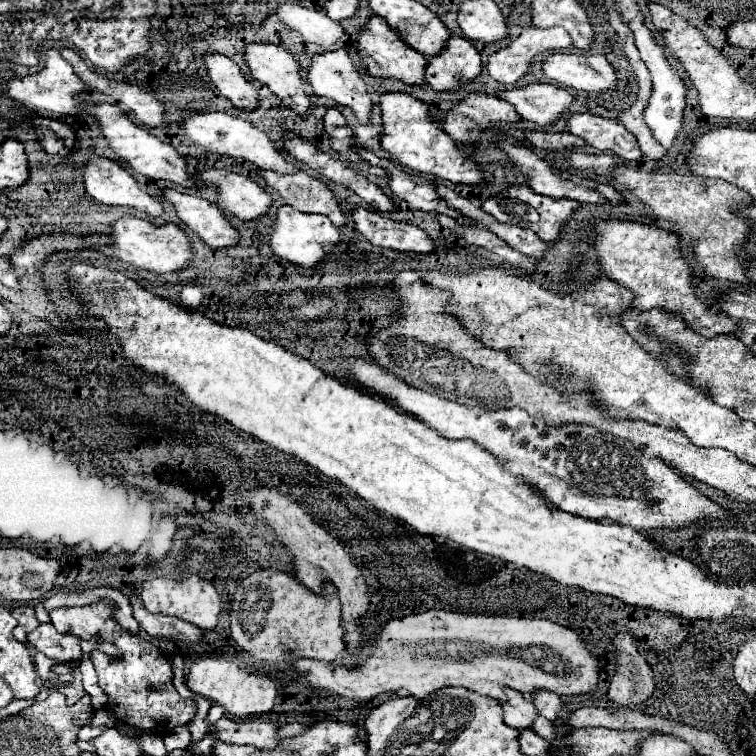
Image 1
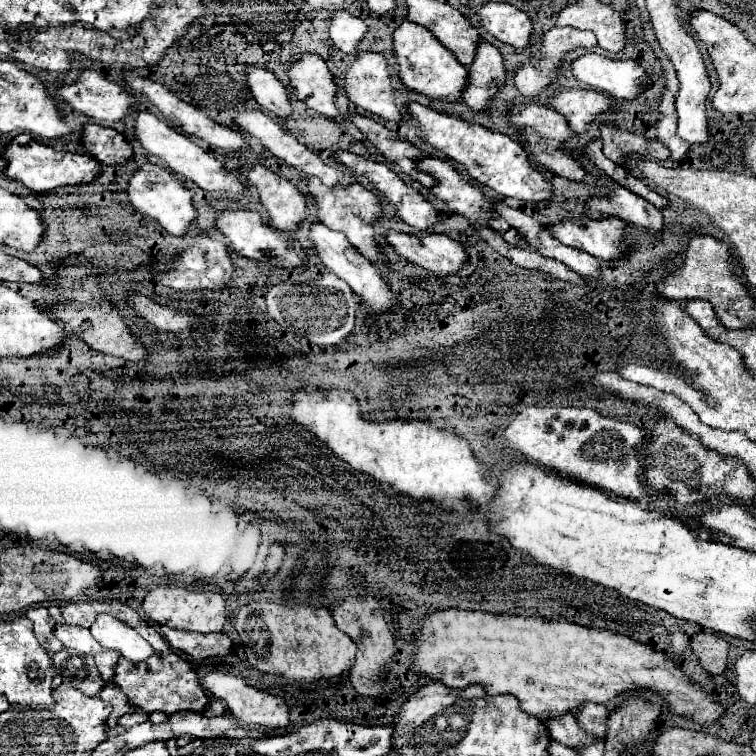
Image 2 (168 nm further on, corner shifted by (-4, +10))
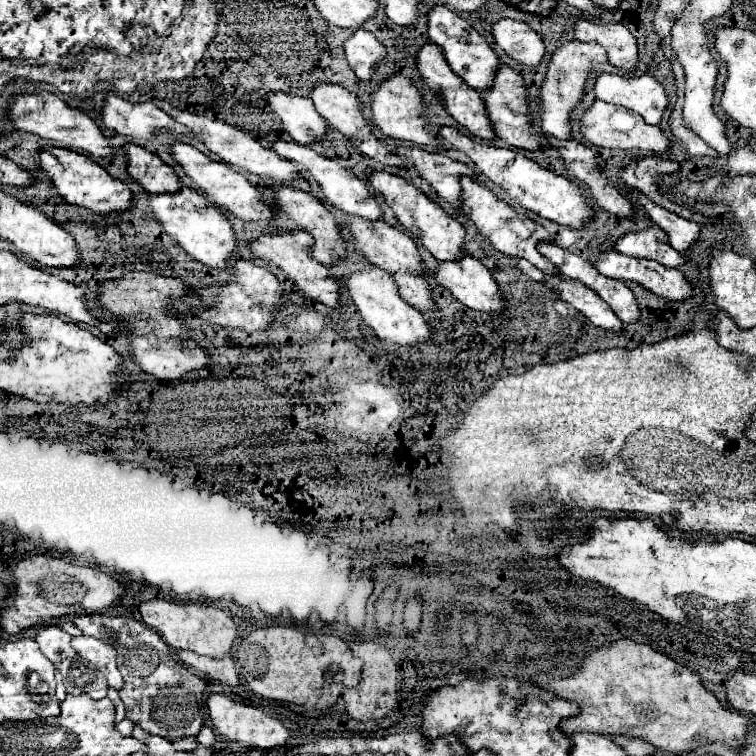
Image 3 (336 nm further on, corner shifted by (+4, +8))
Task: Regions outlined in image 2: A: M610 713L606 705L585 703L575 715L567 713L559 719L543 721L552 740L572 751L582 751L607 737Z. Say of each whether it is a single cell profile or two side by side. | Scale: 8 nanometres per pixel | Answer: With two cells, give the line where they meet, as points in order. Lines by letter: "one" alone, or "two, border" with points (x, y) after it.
A: two, border (574, 715), (583, 728), (594, 732), (599, 737)

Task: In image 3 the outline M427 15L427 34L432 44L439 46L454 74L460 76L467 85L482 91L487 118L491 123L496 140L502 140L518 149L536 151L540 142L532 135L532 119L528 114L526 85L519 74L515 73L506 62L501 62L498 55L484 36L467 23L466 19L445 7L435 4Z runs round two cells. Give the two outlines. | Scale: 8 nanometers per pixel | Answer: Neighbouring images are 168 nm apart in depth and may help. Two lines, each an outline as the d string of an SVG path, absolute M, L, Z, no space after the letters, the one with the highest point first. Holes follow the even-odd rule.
M442 3L435 4L427 15L427 34L432 44L439 46L454 74L460 76L467 85L475 90L483 91L492 85L500 58L484 36L467 23L466 19L445 7Z
M499 63L492 85L483 90L482 94L487 118L489 118L496 140L502 140L515 148L523 148L527 151L536 151L541 147L540 142L532 135L532 119L528 114L525 82L523 77L509 67L508 63Z

